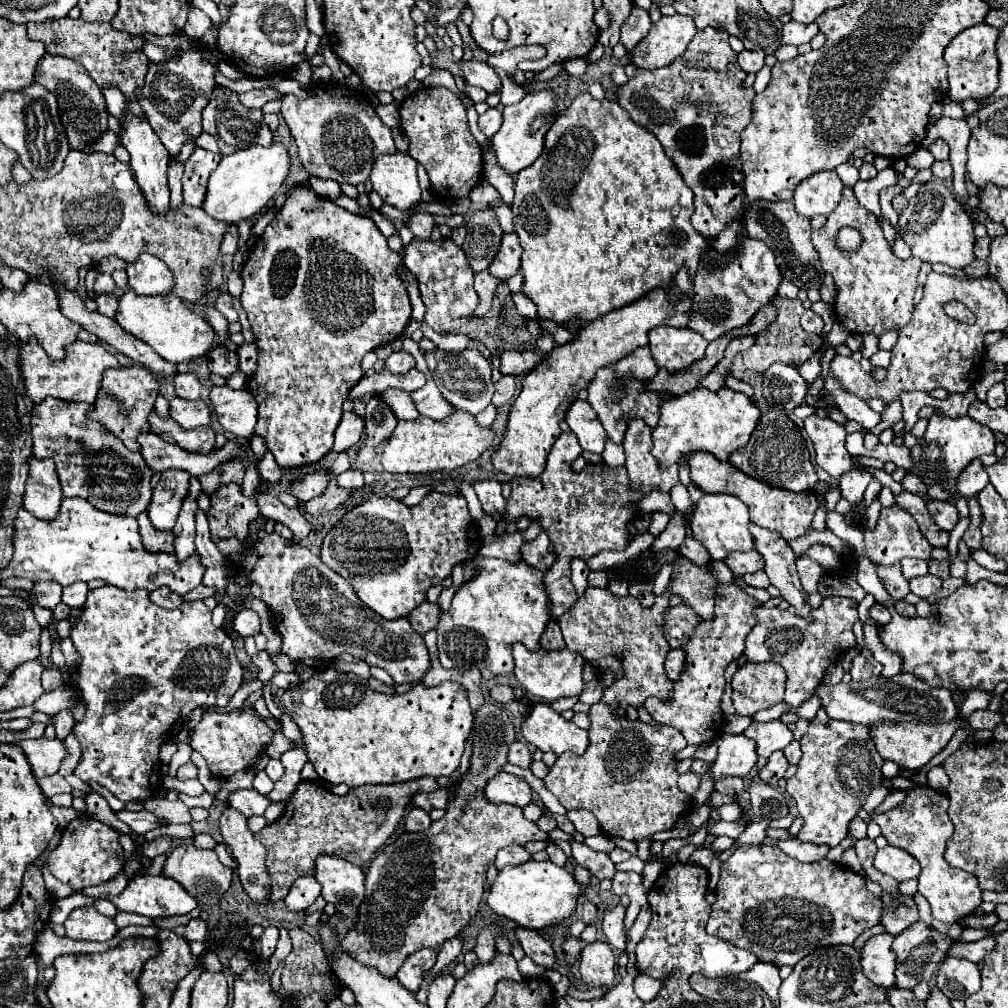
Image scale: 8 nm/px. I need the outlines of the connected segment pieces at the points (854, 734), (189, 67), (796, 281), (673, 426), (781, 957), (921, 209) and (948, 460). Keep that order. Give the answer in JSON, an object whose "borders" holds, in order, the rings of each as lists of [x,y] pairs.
{"borders":[[[[822,708],[818,710],[816,718],[810,722],[808,732],[802,736],[800,748],[802,748],[802,758],[798,762],[798,772],[786,782],[786,792],[796,800],[798,812],[804,818],[804,826],[798,832],[798,838],[802,842],[826,844],[834,848],[848,836],[848,824],[864,806],[870,790],[880,784],[880,778],[882,778],[880,766],[884,758],[874,750],[874,744],[870,742],[866,726],[826,718]]],[[[200,50],[180,52],[166,62],[148,64],[144,86],[136,90],[136,98],[170,156],[176,156],[188,138],[194,140],[202,132],[200,114],[210,102],[210,96],[216,88],[216,72],[218,68],[210,60],[202,58]]],[[[754,202],[744,216],[746,232],[750,238],[762,240],[776,256],[776,264],[786,280],[798,288],[820,288],[824,280],[824,270],[818,260],[818,252],[810,244],[810,220],[800,216],[794,202]]],[[[698,388],[682,396],[676,396],[674,400],[662,402],[660,422],[652,430],[652,454],[660,460],[662,468],[680,462],[682,456],[690,456],[696,450],[710,452],[722,462],[726,462],[734,450],[742,448],[748,442],[758,420],[760,408],[750,396],[734,392],[730,388],[720,388],[716,392],[708,388]]],[[[738,846],[736,852],[722,862],[720,880],[716,886],[716,902],[712,904],[712,914],[708,920],[708,934],[728,940],[738,948],[746,948],[758,956],[762,962],[772,962],[776,966],[794,966],[798,960],[808,956],[820,946],[832,944],[852,944],[866,928],[878,924],[882,914],[882,902],[866,890],[864,878],[850,868],[820,860],[812,864],[798,862],[776,846]]],[[[926,182],[918,194],[908,202],[898,216],[898,236],[910,246],[912,256],[930,264],[948,264],[952,268],[966,268],[974,260],[974,232],[972,220],[964,212],[958,198],[940,182]]],[[[934,414],[928,422],[926,434],[922,438],[918,438],[916,446],[910,450],[910,456],[914,460],[914,468],[912,472],[916,476],[920,476],[926,484],[940,484],[944,490],[950,492],[950,500],[956,502],[958,490],[956,490],[956,480],[960,476],[960,472],[974,460],[980,458],[984,454],[992,454],[996,448],[996,438],[990,430],[986,430],[986,426],[978,426],[978,422],[974,422],[970,416],[962,416],[962,418],[948,418],[944,414]]]]}

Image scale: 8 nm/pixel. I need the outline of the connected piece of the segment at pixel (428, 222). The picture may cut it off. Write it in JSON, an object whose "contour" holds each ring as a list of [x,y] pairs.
{"contour":[[[416,214],[408,220],[408,228],[410,232],[414,234],[416,240],[428,240],[430,238],[430,232],[434,228],[434,218],[430,214]]]}

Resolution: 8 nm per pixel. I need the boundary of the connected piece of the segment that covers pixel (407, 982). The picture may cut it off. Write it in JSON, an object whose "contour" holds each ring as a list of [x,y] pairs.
{"contour":[[[418,950],[404,960],[396,976],[410,992],[418,992],[424,980],[424,972],[428,972],[434,966],[434,962],[436,962],[436,954],[430,954],[430,950]]]}

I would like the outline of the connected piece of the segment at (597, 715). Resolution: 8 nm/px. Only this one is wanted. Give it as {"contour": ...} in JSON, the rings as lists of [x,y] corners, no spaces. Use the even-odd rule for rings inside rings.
{"contour":[[[598,702],[590,706],[588,718],[590,718],[590,744],[584,754],[564,752],[558,756],[556,764],[550,768],[548,776],[544,778],[546,788],[560,800],[560,804],[566,810],[574,808],[586,808],[590,810],[606,836],[610,838],[624,838],[624,840],[642,840],[662,830],[672,830],[678,816],[686,816],[694,810],[692,796],[682,792],[676,784],[678,772],[676,772],[676,752],[686,748],[686,738],[678,734],[672,726],[656,726],[646,724],[640,718],[630,720],[628,716],[614,716],[614,702]]]}

